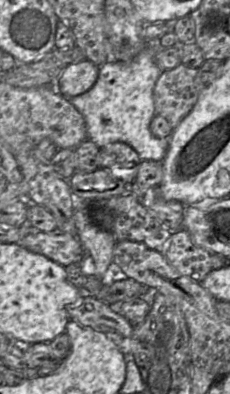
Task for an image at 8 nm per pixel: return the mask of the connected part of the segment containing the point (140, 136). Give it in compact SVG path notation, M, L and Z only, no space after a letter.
M159 39L155 42L147 43L129 62L106 62L100 65L94 86L84 94L67 98L84 117L87 139L99 148L123 142L131 146L142 160L162 161L165 157L169 138L155 137L150 130L150 123L155 116L154 87L163 72L155 61Z

